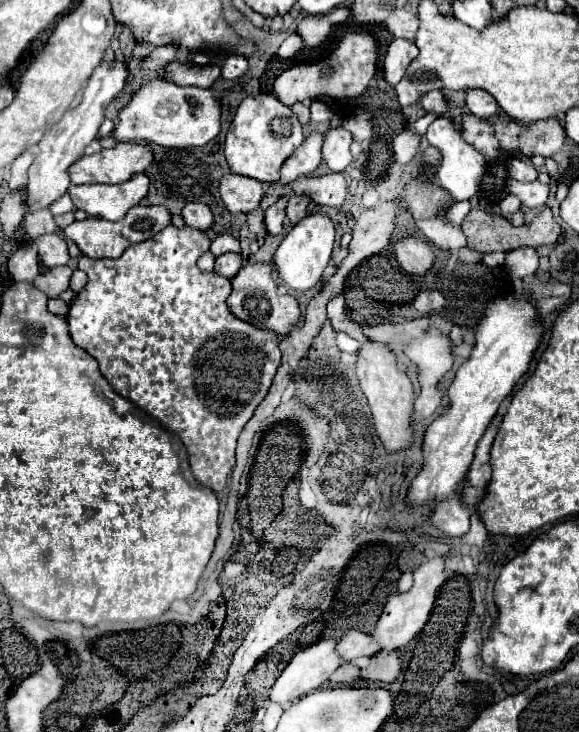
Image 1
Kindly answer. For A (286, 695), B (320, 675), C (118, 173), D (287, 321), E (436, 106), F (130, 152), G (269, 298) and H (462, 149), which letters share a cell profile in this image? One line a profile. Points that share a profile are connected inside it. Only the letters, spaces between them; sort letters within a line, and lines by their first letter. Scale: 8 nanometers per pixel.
A B
C F
D G
E
H

